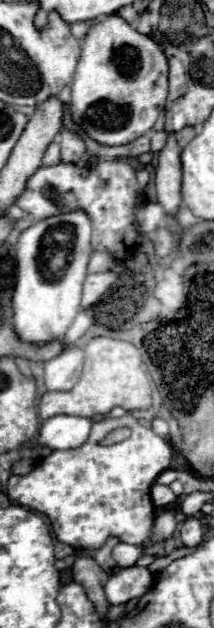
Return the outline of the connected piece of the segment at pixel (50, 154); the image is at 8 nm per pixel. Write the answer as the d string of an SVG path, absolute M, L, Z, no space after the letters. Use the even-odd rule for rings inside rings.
M54 141L46 149L44 159L42 159L42 165L56 165L56 163L60 163L60 145Z

